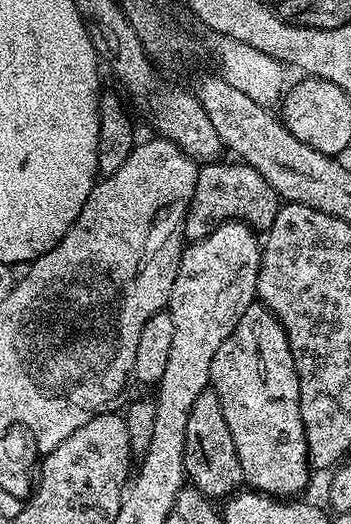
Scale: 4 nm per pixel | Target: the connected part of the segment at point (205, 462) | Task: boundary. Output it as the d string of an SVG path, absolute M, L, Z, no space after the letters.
M212 388L196 396L196 404L188 412L186 425L186 477L211 500L225 500L243 485L240 460L236 456L236 444L232 444L232 432L228 432L228 420L220 408L220 400Z

